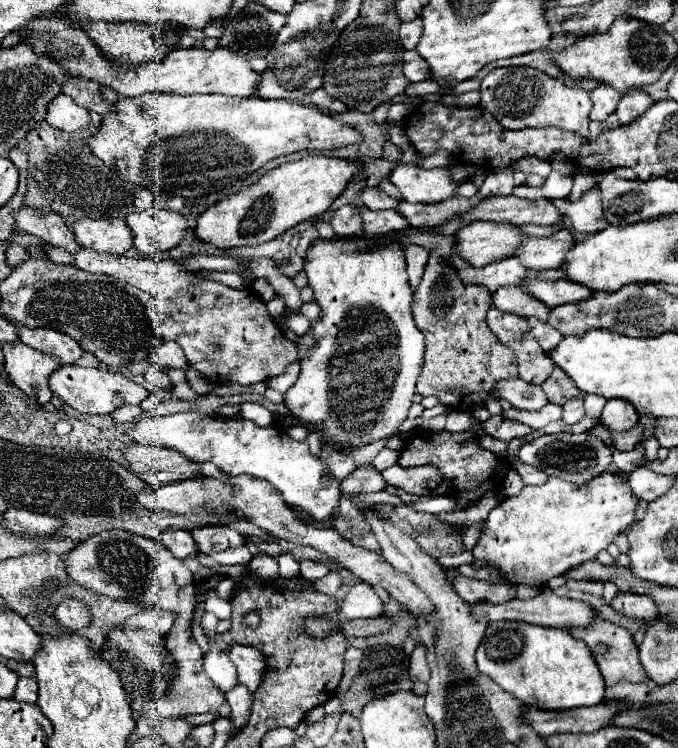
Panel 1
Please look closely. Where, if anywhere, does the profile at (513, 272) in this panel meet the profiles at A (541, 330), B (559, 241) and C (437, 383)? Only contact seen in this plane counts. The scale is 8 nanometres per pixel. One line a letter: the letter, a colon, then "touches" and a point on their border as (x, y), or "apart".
A: apart
B: touches (520, 261)
C: touches (464, 281)

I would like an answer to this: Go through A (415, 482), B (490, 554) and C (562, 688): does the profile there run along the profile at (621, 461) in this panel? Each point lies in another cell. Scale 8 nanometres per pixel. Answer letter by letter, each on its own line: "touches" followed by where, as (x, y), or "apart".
A: apart
B: touches (619, 471)
C: apart

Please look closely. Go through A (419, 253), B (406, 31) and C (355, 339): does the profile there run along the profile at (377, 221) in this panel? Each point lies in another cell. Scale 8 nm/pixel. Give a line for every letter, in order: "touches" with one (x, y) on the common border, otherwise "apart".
A: apart
B: apart
C: touches (369, 235)

